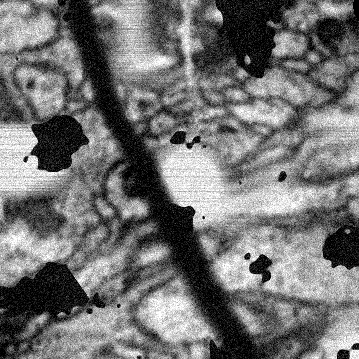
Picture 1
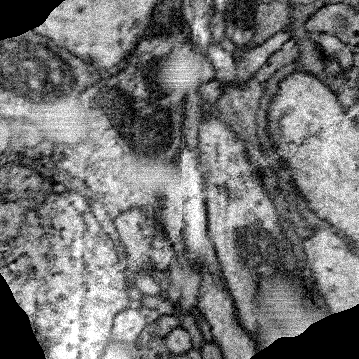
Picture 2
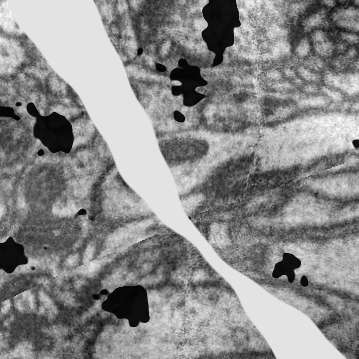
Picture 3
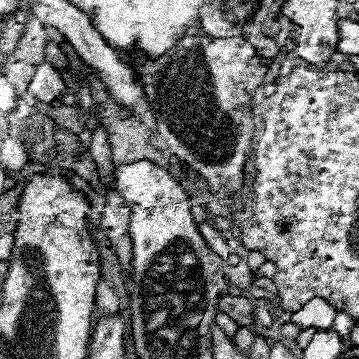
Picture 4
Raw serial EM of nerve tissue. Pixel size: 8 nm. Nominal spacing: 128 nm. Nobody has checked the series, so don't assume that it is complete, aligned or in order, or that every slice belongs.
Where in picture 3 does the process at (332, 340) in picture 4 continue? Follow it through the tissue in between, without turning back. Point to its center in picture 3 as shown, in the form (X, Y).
(347, 17)

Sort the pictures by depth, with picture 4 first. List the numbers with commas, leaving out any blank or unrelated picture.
4, 2, 3, 1

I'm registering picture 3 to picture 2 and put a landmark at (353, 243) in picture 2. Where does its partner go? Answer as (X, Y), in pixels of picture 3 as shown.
(329, 290)

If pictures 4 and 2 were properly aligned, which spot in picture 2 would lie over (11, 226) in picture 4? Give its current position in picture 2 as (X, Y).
(358, 121)

